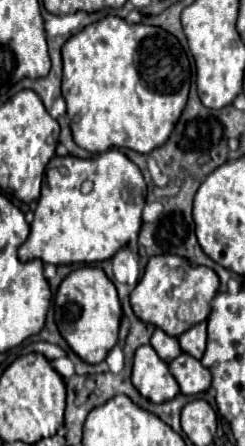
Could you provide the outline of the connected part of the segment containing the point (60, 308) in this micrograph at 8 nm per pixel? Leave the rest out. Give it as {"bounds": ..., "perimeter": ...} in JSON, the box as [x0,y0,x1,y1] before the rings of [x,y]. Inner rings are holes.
{"bounds":[55,266,121,364],"perimeter":[[[81,266],[73,270],[59,286],[55,296],[55,322],[61,336],[67,340],[71,350],[89,364],[105,360],[107,352],[119,340],[121,304],[117,298],[115,284],[97,266]]]}

